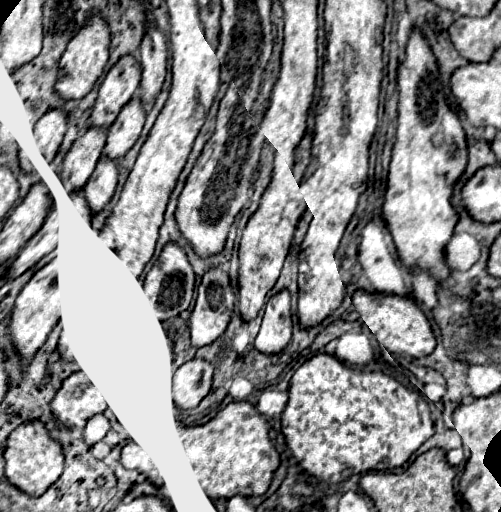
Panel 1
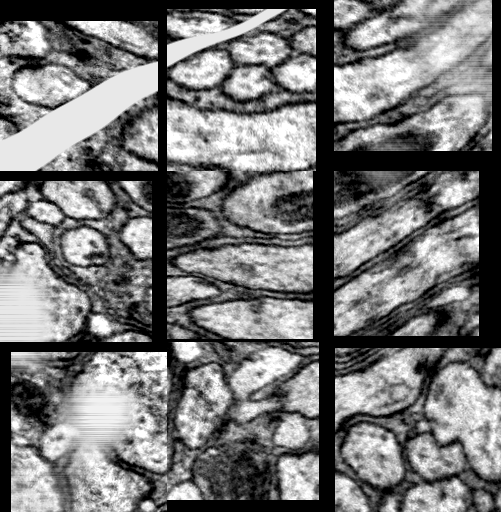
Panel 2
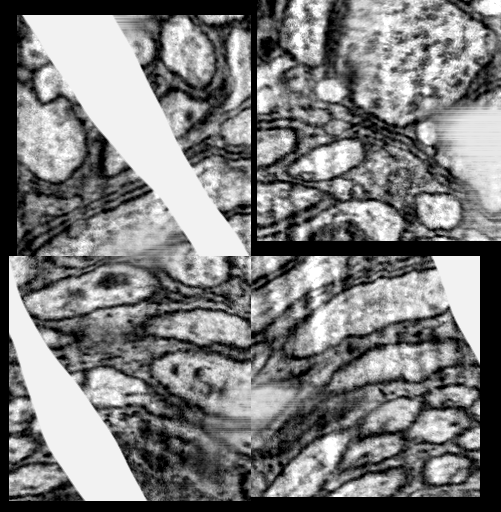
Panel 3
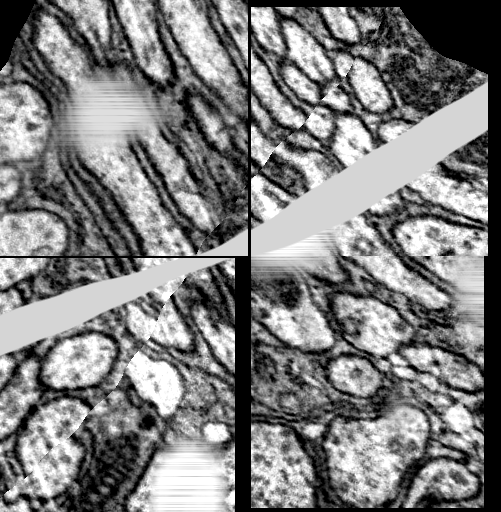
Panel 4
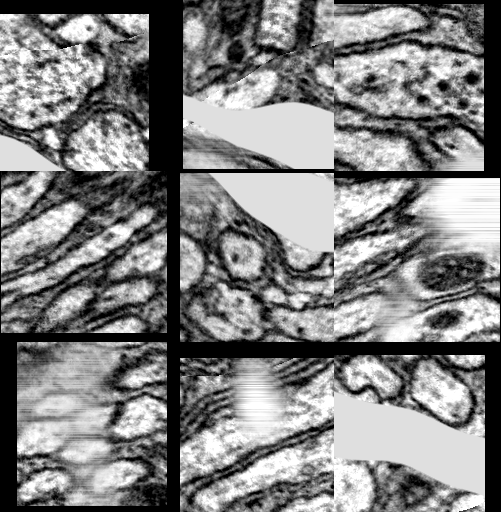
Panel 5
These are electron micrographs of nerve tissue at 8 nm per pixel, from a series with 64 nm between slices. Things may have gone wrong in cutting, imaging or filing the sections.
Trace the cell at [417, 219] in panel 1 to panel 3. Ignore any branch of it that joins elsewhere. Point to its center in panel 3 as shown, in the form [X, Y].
[176, 115]

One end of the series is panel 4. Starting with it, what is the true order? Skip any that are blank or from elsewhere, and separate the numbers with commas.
4, 5, 3, 2, 1

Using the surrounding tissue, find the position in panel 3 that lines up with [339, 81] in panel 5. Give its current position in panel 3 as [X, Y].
[158, 374]

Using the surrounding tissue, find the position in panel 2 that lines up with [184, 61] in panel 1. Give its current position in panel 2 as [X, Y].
[377, 69]

